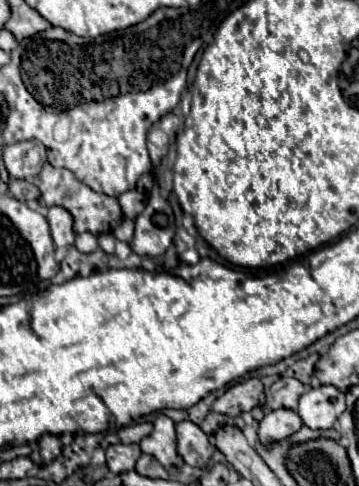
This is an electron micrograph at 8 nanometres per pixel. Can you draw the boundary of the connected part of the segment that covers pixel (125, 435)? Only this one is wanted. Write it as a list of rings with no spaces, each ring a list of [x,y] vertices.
[[[136,423],[130,427],[122,427],[116,435],[120,435],[122,443],[140,443],[142,437],[146,437],[152,431],[152,423]]]

